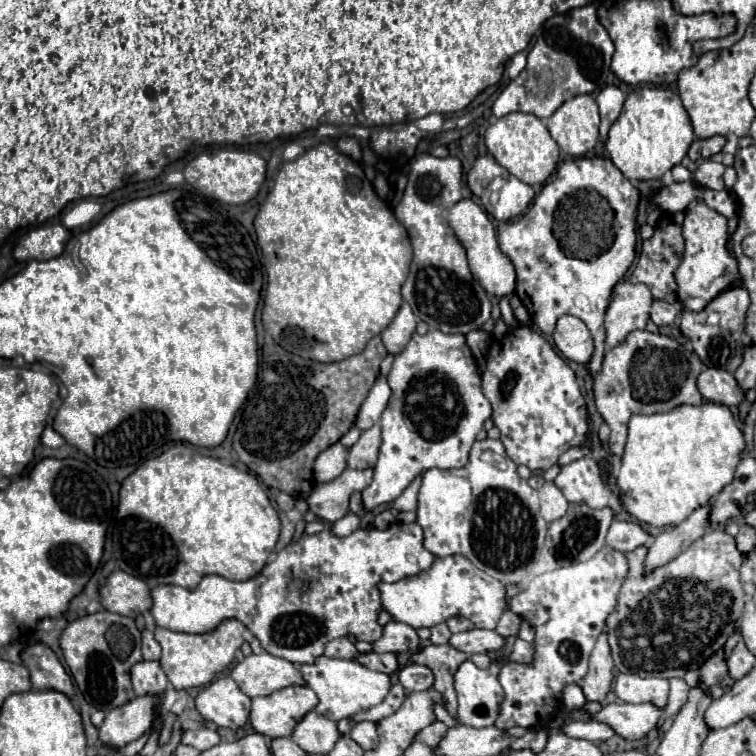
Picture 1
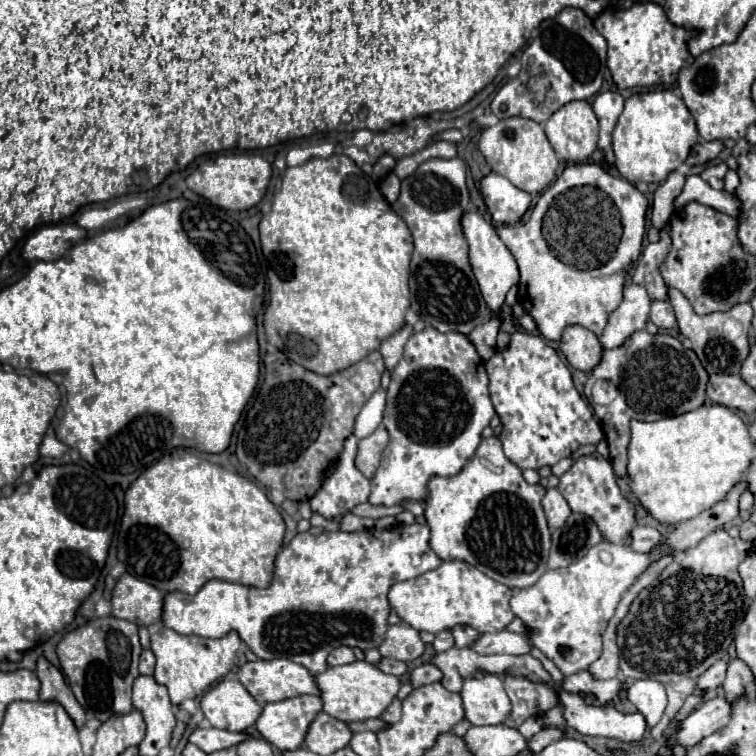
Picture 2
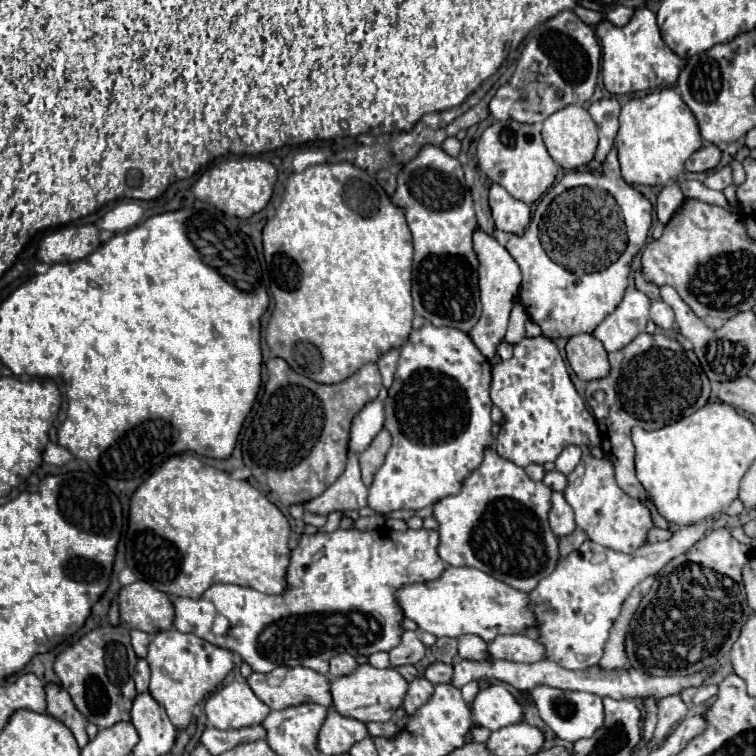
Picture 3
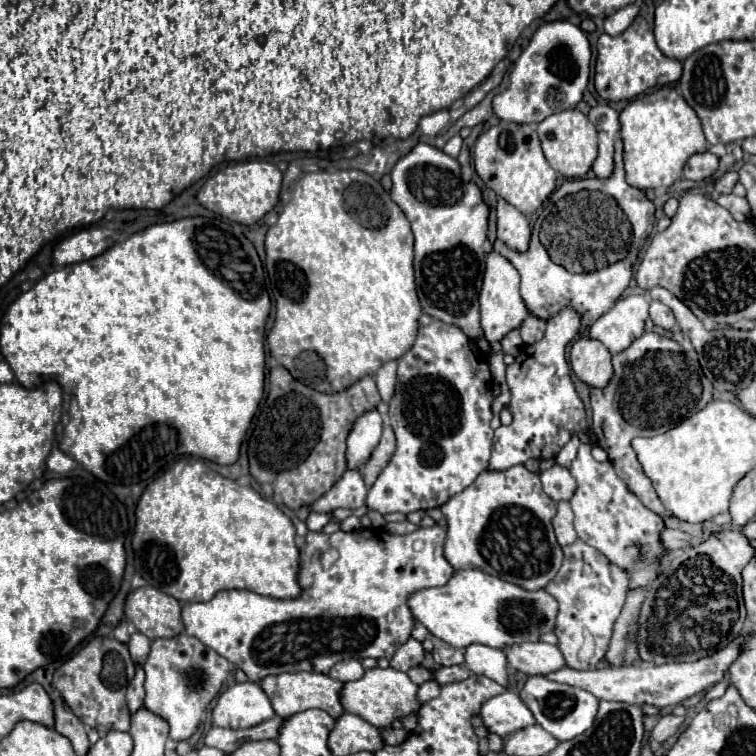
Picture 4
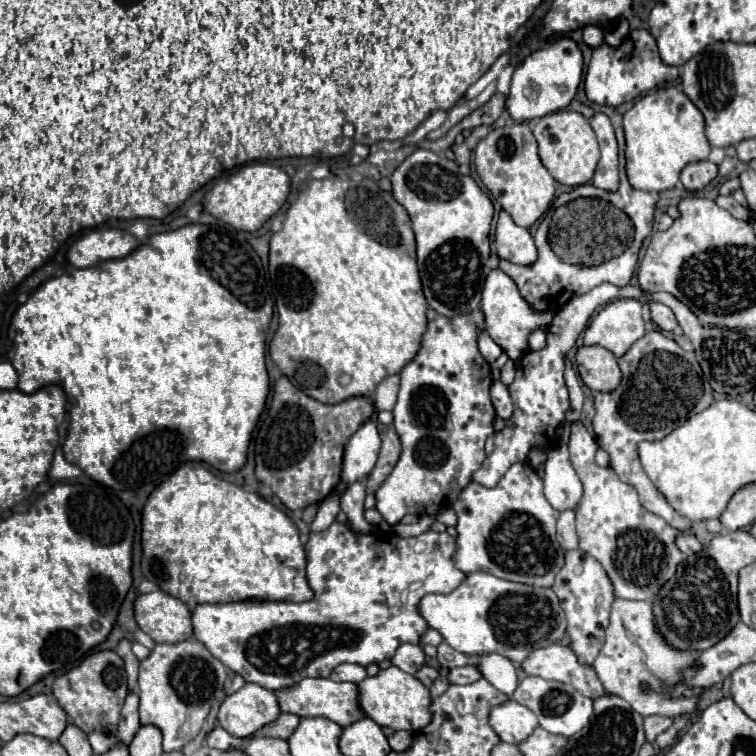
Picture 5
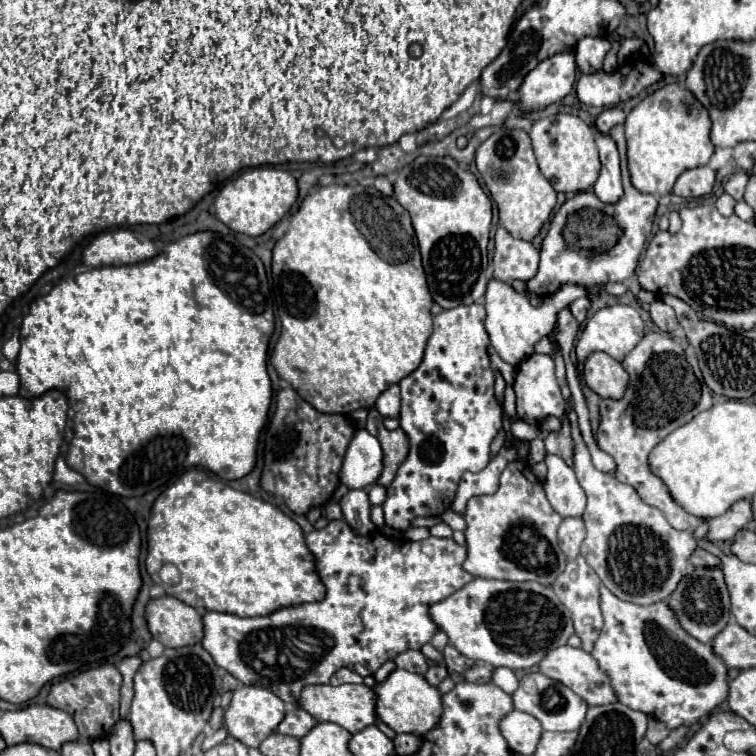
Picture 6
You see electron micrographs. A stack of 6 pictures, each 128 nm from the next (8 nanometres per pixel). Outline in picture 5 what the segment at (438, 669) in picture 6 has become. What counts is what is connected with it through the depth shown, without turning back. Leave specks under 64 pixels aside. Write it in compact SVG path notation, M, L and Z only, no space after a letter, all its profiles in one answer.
M422 666L414 676L416 676L424 686L430 686L430 684L438 678L438 672L436 672L434 668L430 668L430 666Z

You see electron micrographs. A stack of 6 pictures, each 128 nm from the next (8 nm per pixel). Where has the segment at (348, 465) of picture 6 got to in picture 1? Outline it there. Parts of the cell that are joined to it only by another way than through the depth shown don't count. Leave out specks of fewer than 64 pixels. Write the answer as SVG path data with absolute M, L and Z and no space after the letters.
M378 376L370 394L366 396L360 412L358 412L358 418L356 418L356 426L360 430L368 430L370 426L374 426L378 420L380 420L380 414L384 412L388 400L390 400L390 386L386 382L384 376Z

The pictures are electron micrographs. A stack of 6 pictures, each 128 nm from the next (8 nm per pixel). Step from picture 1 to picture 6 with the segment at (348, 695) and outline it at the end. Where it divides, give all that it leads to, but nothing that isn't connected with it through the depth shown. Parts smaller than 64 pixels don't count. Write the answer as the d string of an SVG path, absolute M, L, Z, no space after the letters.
M396 668L394 672L390 672L386 680L374 686L374 694L376 694L376 718L388 724L396 734L410 732L416 736L424 736L440 720L440 712L442 712L440 694L420 674L412 674L408 670Z

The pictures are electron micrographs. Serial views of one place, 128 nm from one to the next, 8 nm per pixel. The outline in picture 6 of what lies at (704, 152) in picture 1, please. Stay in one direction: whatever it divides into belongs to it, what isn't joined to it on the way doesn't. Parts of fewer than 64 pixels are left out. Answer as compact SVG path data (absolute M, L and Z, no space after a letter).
M698 166L698 168L686 170L676 180L672 192L684 198L700 198L712 190L714 176L716 172L710 166Z

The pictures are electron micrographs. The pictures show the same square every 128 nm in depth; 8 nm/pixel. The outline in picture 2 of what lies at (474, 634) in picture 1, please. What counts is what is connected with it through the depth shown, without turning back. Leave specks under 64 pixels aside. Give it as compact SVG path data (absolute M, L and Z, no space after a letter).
M508 630L494 632L494 634L480 634L474 644L470 644L472 650L478 654L520 654L530 652L528 636L526 634L514 634Z

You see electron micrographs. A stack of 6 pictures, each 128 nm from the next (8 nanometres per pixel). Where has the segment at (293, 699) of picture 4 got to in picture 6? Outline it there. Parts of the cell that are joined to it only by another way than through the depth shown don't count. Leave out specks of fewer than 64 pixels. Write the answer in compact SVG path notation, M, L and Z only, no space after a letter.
M312 684L312 686L304 686L300 698L296 700L296 708L306 710L318 722L334 722L354 734L376 722L374 700L376 700L374 692L366 684L340 684L340 686Z

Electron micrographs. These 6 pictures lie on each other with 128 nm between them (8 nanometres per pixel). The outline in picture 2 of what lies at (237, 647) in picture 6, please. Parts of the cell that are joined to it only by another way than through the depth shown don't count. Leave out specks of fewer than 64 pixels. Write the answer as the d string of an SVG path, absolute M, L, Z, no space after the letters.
M398 524L394 526L392 530L376 530L375 526L372 528L366 528L364 532L322 532L320 536L312 536L310 532L302 532L302 534L296 534L294 540L282 548L282 552L276 556L276 566L274 566L274 576L272 576L272 582L268 588L252 588L252 596L250 596L250 588L244 586L244 584L232 584L232 582L224 582L224 580L208 580L200 592L196 596L188 596L188 594L182 594L182 592L168 592L164 596L164 610L162 610L162 622L166 628L172 628L174 632L178 634L196 634L196 636L202 636L202 638L222 638L224 634L228 634L230 630L236 630L240 634L240 638L246 642L248 648L252 648L256 652L258 658L262 660L272 660L272 658L288 658L296 664L302 664L304 668L308 668L312 674L318 674L318 672L324 672L326 668L326 656L340 644L344 646L350 646L350 648L360 648L360 650L366 650L366 648L378 648L384 640L384 632L388 628L388 614L390 614L390 604L388 604L388 588L396 582L402 582L402 580L412 580L428 570L434 570L442 564L442 560L432 552L432 548L428 546L428 538L430 538L430 530L426 524Z

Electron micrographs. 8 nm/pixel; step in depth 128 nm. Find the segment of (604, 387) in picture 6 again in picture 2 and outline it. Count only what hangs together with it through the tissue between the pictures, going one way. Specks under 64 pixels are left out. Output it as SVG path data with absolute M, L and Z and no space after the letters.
M570 324L564 330L560 338L560 350L572 368L584 372L590 372L600 362L602 356L600 340L590 330L578 324Z

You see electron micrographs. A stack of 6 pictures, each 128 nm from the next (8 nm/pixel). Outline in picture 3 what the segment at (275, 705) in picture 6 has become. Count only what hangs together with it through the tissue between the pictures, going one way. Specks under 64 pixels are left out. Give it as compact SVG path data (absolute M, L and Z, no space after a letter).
M230 682L210 694L204 704L208 722L218 730L256 726L268 716L270 708L256 698L246 682Z

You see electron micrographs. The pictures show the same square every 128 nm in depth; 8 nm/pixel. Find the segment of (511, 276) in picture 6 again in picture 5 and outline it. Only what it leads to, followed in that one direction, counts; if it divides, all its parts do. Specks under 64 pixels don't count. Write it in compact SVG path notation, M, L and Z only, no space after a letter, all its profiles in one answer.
M502 210L498 216L496 250L500 258L514 264L532 264L536 260L536 246L530 230L518 226L506 210Z

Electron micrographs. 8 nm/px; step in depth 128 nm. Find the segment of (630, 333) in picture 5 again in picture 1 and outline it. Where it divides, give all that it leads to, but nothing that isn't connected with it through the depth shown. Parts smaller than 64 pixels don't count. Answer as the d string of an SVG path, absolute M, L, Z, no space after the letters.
M620 280L614 286L604 322L608 348L620 344L632 330L646 326L652 300L652 292L646 284L632 284Z

